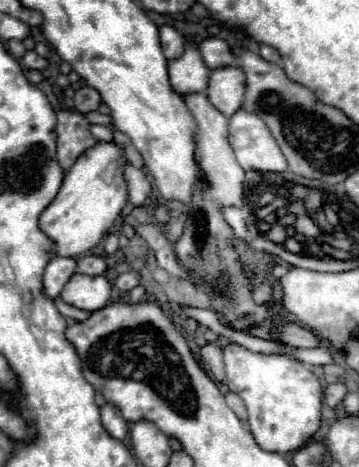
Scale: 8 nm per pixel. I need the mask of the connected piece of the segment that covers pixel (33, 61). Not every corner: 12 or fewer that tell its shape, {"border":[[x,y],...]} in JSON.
{"border":[[29,50],[21,58],[25,70],[45,70],[47,60]]}

